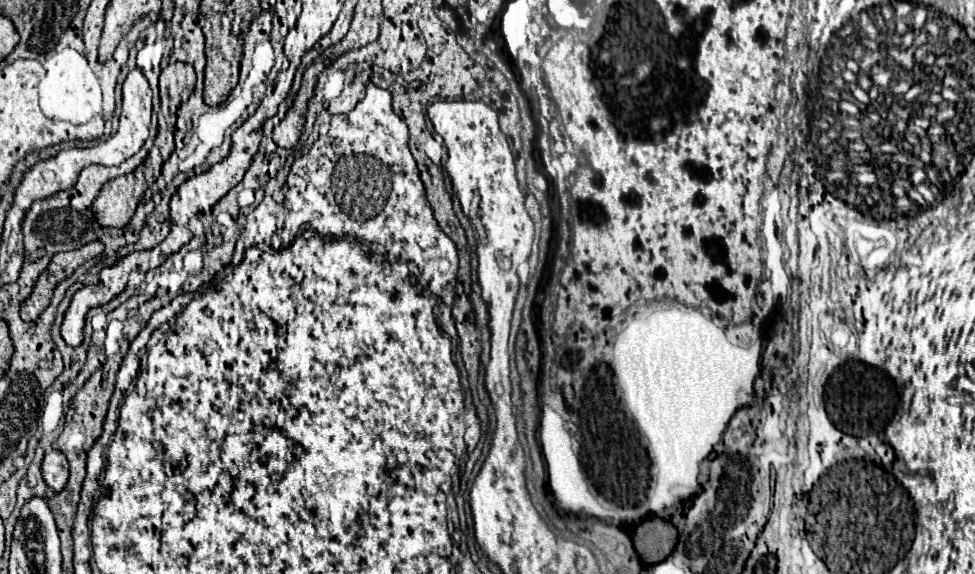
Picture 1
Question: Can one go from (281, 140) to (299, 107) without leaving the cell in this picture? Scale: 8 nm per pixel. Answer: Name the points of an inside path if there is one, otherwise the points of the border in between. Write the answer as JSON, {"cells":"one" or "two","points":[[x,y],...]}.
{"cells":"one","points":[[288,124]]}

